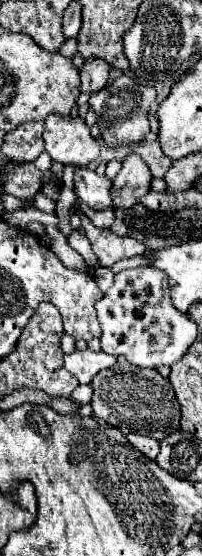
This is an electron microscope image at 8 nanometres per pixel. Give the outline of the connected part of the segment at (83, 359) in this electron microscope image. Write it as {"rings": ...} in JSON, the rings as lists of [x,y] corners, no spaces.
{"rings":[[[84,350],[84,352],[74,352],[64,356],[64,366],[66,370],[78,378],[80,384],[90,384],[92,378],[104,370],[104,368],[112,368],[116,364],[116,356],[106,354],[106,352],[92,352],[92,350]]]}

